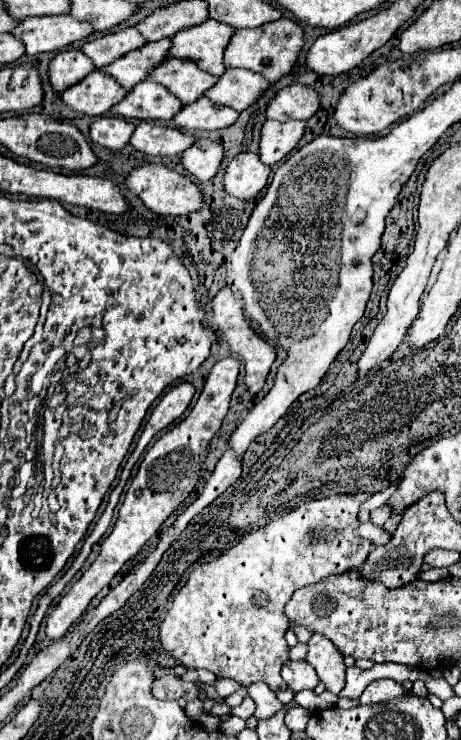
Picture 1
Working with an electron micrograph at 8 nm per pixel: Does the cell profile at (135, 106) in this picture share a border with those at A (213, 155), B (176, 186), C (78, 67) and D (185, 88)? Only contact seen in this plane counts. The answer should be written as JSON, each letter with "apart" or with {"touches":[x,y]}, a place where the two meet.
{"A":"apart","B":"apart","C":"apart","D":{"touches":[167,90]}}

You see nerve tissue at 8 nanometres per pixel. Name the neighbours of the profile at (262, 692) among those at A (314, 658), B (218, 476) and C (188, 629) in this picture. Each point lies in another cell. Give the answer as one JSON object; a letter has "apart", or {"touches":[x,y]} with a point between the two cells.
{"A":"apart","B":"apart","C":{"touches":[263,682]}}

